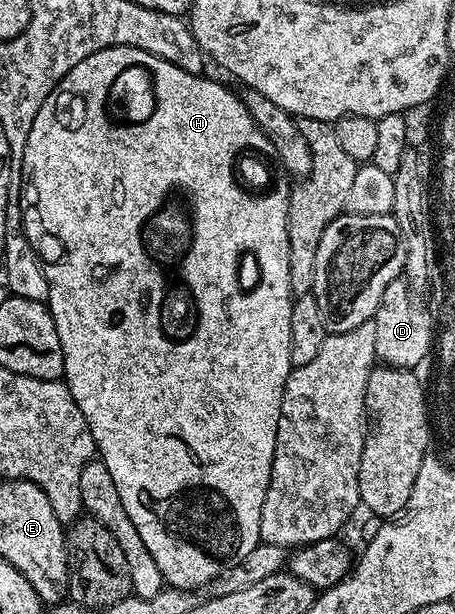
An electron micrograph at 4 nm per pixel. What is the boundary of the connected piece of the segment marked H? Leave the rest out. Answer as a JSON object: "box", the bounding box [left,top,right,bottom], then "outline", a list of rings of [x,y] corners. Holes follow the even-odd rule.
{"box":[18,45,294,591],"outline":[[[125,45],[103,49],[86,59],[82,59],[82,63],[78,63],[78,67],[74,67],[74,71],[70,71],[65,75],[54,87],[54,91],[50,91],[46,103],[42,103],[42,107],[38,107],[38,115],[34,115],[34,127],[30,127],[30,139],[26,139],[22,172],[24,172],[24,194],[21,195],[20,201],[18,201],[18,207],[22,211],[26,239],[30,239],[30,243],[37,255],[40,256],[40,261],[44,264],[44,270],[46,271],[46,279],[48,280],[48,300],[46,304],[52,312],[54,327],[58,327],[58,339],[62,343],[62,355],[64,356],[64,376],[62,380],[72,393],[74,403],[78,403],[78,411],[82,411],[82,419],[86,419],[86,423],[90,427],[90,435],[96,444],[96,453],[99,460],[106,463],[110,476],[114,478],[114,487],[120,489],[118,495],[122,498],[122,507],[126,507],[126,515],[130,515],[134,527],[138,527],[138,535],[142,535],[142,543],[146,543],[150,555],[154,555],[154,563],[158,563],[158,571],[162,571],[165,582],[173,589],[200,591],[203,585],[204,588],[211,586],[212,582],[218,580],[227,569],[234,567],[242,559],[246,559],[246,555],[250,555],[250,551],[254,551],[254,547],[261,544],[262,503],[266,499],[266,487],[270,483],[270,471],[274,463],[274,443],[278,435],[280,400],[284,394],[286,379],[292,374],[294,368],[290,359],[290,311],[292,310],[294,294],[290,283],[288,197],[292,194],[292,185],[288,172],[284,169],[284,164],[278,159],[278,151],[274,151],[274,143],[270,143],[270,139],[266,139],[264,132],[254,123],[250,111],[244,106],[244,98],[239,92],[231,93],[222,82],[211,81],[208,75],[182,71],[182,67],[174,67],[174,63],[170,63],[166,59],[158,59],[146,51],[126,47]],[[171,189],[181,189],[182,192],[188,193],[188,201],[192,204],[192,246],[189,247],[188,254],[184,257],[184,281],[188,284],[193,299],[196,300],[196,309],[164,309],[164,273],[152,262],[151,255],[153,256],[153,254],[146,248],[146,242],[141,237],[144,225],[152,217],[157,216],[158,210],[168,201],[166,199]],[[247,249],[252,249],[257,263],[260,264],[260,282],[249,293],[243,293],[240,290],[240,281],[236,278],[236,264],[239,263],[240,256]]]}

